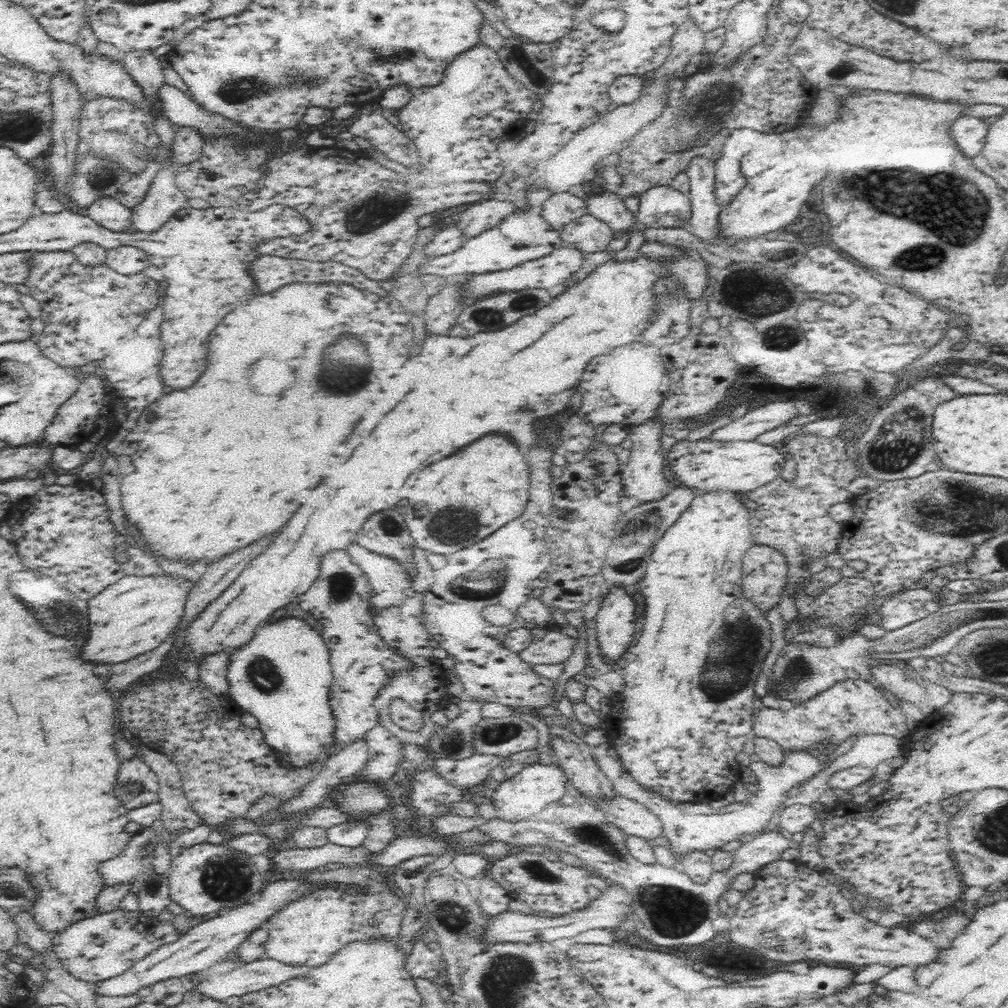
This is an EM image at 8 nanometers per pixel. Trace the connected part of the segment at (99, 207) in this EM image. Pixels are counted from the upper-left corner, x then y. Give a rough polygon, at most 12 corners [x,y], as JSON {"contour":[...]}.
{"contour":[[114,197],[85,214],[112,232],[133,231],[132,211]]}

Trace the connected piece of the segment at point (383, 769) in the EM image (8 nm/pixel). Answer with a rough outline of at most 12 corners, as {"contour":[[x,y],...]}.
{"contour":[[382,725],[364,738],[370,751],[354,781],[388,781],[402,743]]}

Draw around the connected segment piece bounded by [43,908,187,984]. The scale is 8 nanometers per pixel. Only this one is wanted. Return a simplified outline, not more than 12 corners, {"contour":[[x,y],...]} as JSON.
{"contour":[[118,908],[43,943],[72,976],[124,974],[186,926]]}

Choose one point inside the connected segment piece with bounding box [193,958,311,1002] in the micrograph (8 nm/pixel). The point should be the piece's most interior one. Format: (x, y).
(223, 983)

